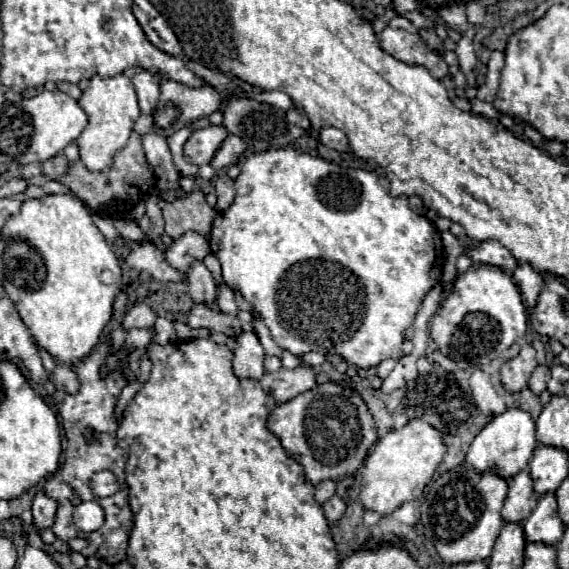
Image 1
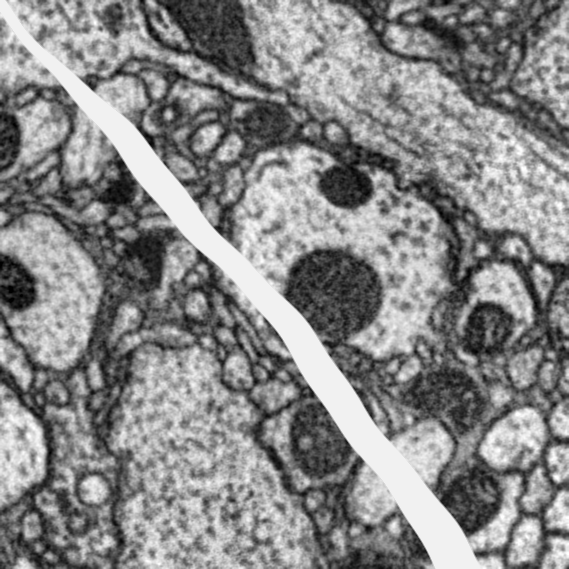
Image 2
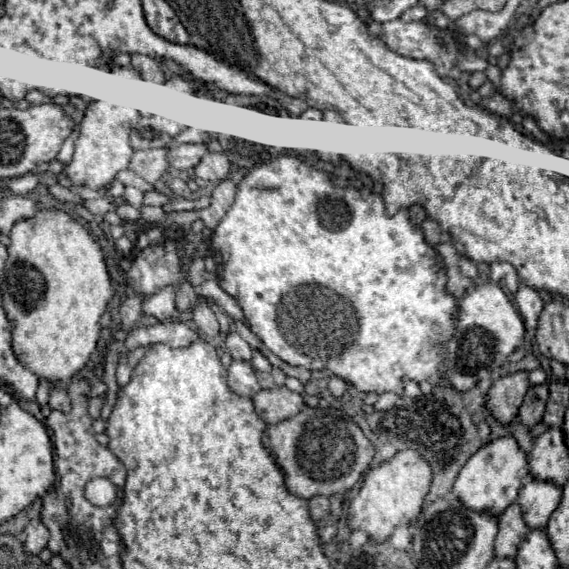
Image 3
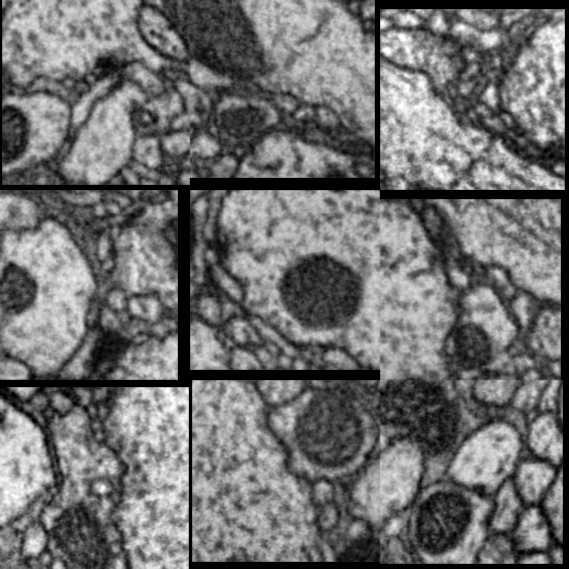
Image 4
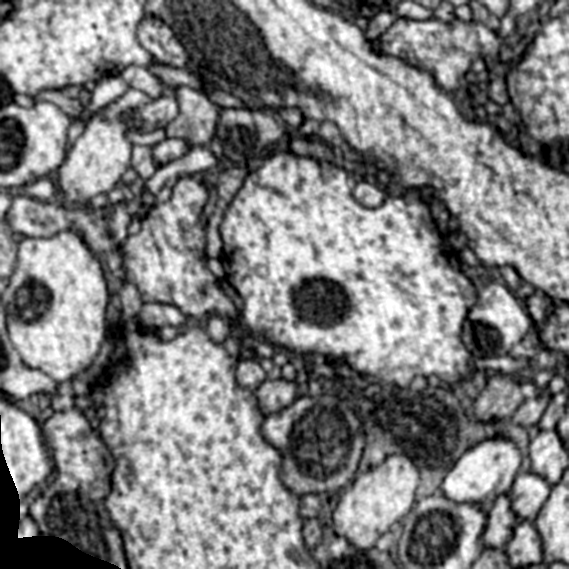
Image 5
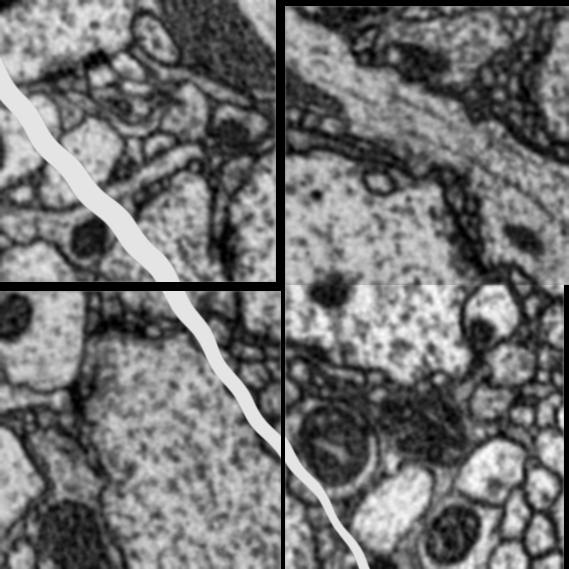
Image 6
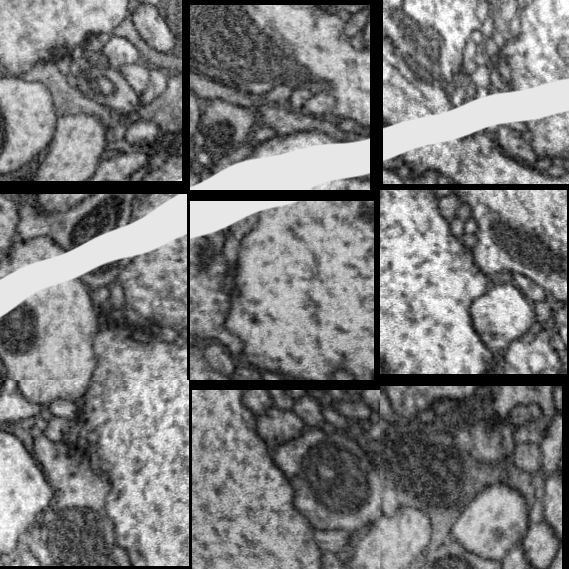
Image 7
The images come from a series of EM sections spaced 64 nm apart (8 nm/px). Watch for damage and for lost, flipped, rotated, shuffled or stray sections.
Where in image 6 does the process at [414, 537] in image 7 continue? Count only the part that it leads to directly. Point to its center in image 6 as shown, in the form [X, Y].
[383, 518]

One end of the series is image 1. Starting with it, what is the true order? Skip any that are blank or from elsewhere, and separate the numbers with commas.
1, 2, 3, 4, 5, 6, 7

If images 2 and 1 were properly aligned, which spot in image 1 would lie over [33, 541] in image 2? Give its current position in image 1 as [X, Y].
[42, 534]

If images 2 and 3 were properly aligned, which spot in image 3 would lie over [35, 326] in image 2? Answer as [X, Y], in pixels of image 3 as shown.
[44, 325]

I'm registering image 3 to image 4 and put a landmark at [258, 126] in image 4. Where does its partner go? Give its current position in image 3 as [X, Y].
[260, 152]

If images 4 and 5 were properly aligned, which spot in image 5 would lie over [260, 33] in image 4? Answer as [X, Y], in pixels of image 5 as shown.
[266, 44]

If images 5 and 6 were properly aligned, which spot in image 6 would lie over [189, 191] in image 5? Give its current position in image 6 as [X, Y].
[188, 183]

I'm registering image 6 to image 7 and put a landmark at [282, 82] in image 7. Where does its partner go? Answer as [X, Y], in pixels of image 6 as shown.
[292, 100]

